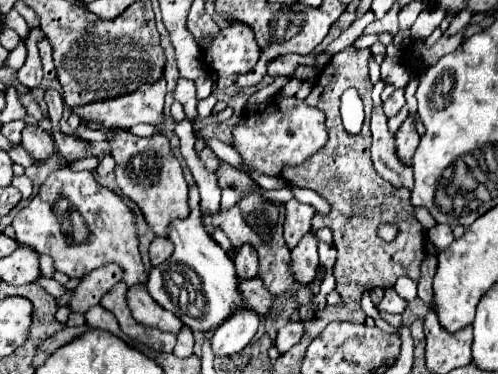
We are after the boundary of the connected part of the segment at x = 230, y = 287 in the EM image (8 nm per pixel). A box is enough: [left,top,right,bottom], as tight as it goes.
[146,186,246,332]

